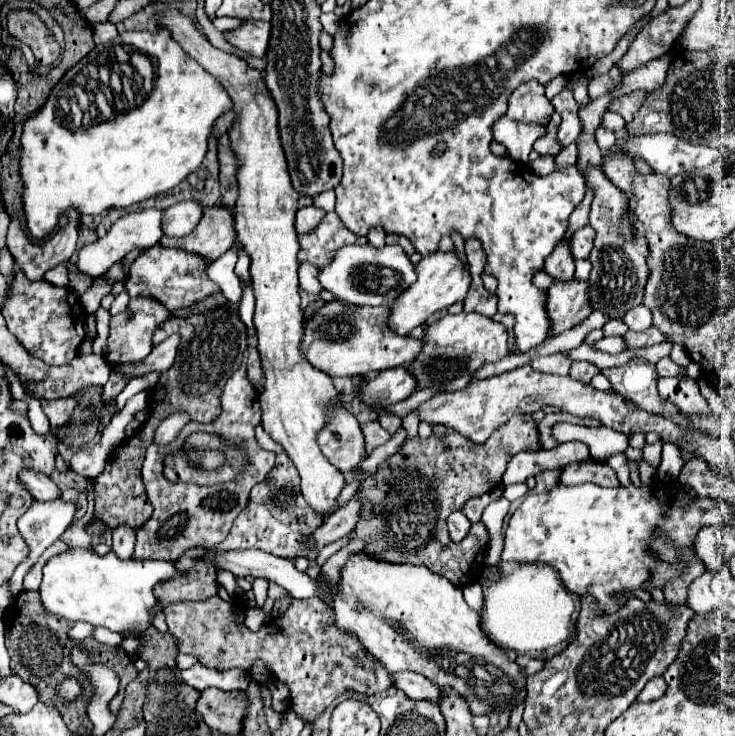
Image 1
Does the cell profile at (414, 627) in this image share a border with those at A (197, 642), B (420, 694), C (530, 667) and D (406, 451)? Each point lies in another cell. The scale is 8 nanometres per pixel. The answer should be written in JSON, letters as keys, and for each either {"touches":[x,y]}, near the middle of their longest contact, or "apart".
{"A":{"touches":[359,642]},"B":{"touches":[420,674]},"C":{"touches":[521,668]},"D":{"touches":[412,564]}}

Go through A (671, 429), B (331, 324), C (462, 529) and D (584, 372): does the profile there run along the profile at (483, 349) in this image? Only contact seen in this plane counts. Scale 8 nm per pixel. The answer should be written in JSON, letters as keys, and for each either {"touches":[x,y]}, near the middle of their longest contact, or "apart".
{"A":{"touches":[457,390]},"B":{"touches":[418,353]},"C":"apart","D":"apart"}

